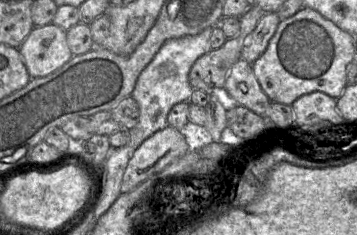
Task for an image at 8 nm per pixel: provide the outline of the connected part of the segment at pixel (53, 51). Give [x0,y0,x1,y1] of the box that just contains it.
[19,23,74,79]

